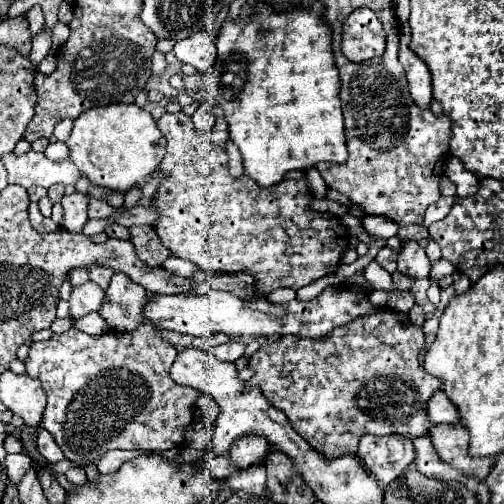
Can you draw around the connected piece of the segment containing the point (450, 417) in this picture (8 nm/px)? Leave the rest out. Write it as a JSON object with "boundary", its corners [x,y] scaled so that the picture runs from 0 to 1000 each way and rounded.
{"boundary":[[[865,776],[845,800],[845,823],[853,839],[909,839],[905,808],[881,788],[881,780]]]}

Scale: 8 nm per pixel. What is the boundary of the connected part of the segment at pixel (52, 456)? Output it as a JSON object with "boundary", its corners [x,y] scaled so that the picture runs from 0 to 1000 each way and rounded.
{"boundary":[[[83,851],[83,855],[75,859],[71,887],[75,887],[79,903],[91,911],[91,919],[115,919],[115,915],[123,915],[123,911],[127,911],[127,903],[123,903],[119,887],[103,875],[103,863],[99,863],[91,851]]]}

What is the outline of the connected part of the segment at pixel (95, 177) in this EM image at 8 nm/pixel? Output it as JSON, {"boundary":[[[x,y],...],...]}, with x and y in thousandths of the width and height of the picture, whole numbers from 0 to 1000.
{"boundary":[[[234,204],[167,220],[155,236],[147,236],[147,256],[131,288],[139,296],[143,323],[167,351],[179,355],[183,367],[238,383],[250,383],[262,371],[282,371],[290,355],[313,339],[329,308],[329,276],[306,232],[266,204]]]}

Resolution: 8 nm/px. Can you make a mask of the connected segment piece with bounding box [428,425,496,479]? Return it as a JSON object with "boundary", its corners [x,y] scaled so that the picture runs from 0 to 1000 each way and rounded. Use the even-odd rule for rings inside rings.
{"boundary":[[[857,843],[849,855],[849,867],[861,879],[861,891],[885,923],[897,923],[901,931],[917,935],[929,946],[960,950],[968,931],[984,915],[952,915],[940,907],[929,907],[925,883],[929,883],[929,859],[913,851],[913,843]]]}

